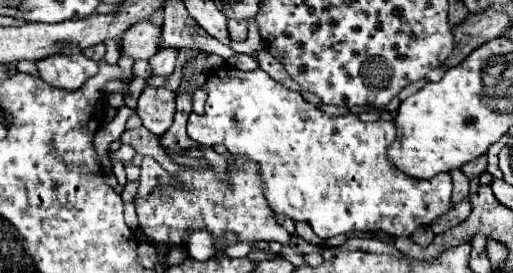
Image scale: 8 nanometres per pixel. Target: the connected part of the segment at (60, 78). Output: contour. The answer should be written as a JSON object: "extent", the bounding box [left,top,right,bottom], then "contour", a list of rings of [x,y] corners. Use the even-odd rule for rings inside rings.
{"extent":[36,55,98,91],"contour":[[[52,55],[36,63],[40,79],[48,85],[76,91],[98,71],[98,63],[84,55]]]}

